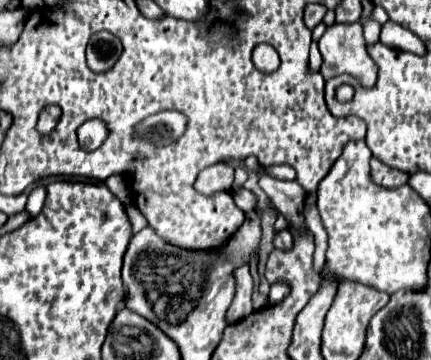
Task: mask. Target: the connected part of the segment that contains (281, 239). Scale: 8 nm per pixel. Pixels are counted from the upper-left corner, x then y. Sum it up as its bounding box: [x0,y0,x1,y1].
[274,230,294,250]

